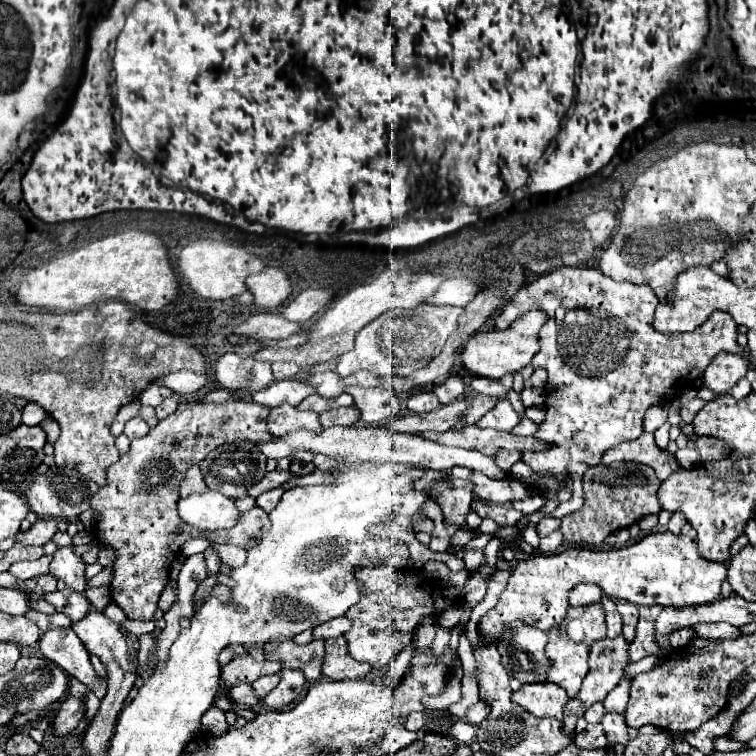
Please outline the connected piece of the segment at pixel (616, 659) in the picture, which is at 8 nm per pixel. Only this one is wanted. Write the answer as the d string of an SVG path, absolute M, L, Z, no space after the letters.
M618 635L614 639L602 639L590 649L590 671L584 677L582 689L578 693L580 701L590 707L620 683L624 667L628 665L628 641Z

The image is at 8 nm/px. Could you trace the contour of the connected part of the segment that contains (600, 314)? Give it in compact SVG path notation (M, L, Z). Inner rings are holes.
M560 267L526 283L498 309L492 321L494 329L506 329L514 321L514 317L520 317L520 313L526 313L528 309L542 309L548 315L548 321L540 331L540 355L532 359L534 367L542 367L548 373L548 383L544 387L546 419L540 423L534 437L548 441L552 449L544 453L526 451L522 453L522 461L532 471L554 473L558 481L572 479L572 497L566 503L560 503L550 513L550 517L564 517L578 511L584 505L582 479L586 471L590 467L596 467L602 459L600 455L610 447L638 439L644 433L642 419L646 409L674 401L686 389L686 385L690 385L704 373L716 353L740 353L750 359L748 349L738 347L736 323L726 313L712 313L712 317L692 333L664 335L652 327L656 305L658 297L656 293L652 293L652 289L648 289L648 285L614 281L594 267Z

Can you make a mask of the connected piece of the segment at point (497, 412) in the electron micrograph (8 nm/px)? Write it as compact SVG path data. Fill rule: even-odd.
M508 399L498 401L494 409L490 409L476 425L478 427L490 427L490 429L500 429L500 431L512 431L520 423L520 415L512 409Z

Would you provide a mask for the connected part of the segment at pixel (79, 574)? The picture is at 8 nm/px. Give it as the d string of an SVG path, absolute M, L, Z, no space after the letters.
M60 547L56 553L54 553L54 559L50 563L50 573L64 581L66 587L70 587L72 591L78 591L78 593L84 593L88 589L88 581L84 577L84 561L74 555L72 547Z

